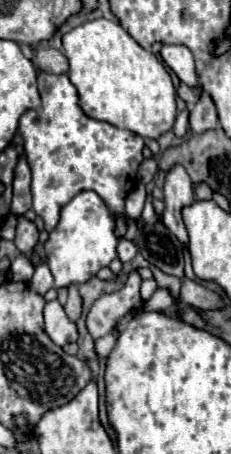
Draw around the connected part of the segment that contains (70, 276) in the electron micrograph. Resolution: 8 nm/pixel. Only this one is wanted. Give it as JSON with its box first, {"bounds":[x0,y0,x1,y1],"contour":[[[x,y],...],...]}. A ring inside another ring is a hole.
{"bounds":[44,191,120,287],"contour":[[[84,191],[72,197],[60,213],[60,221],[54,231],[50,231],[48,241],[44,243],[50,271],[56,279],[56,287],[68,287],[70,283],[86,283],[102,267],[108,267],[112,259],[118,257],[116,245],[120,237],[114,233],[116,215],[104,205],[104,199],[98,193]]]}

